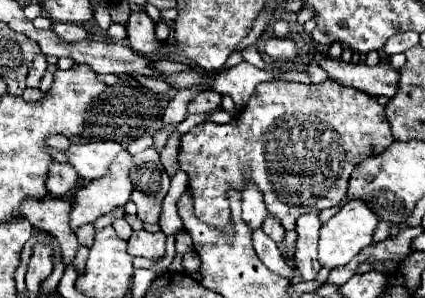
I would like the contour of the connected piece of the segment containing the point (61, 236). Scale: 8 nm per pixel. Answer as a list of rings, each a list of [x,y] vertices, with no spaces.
[[[26,199],[24,207],[20,209],[20,215],[32,223],[34,229],[48,231],[54,235],[60,243],[60,255],[64,269],[74,261],[74,255],[78,251],[78,239],[72,235],[68,217],[70,217],[72,205],[66,199]]]

